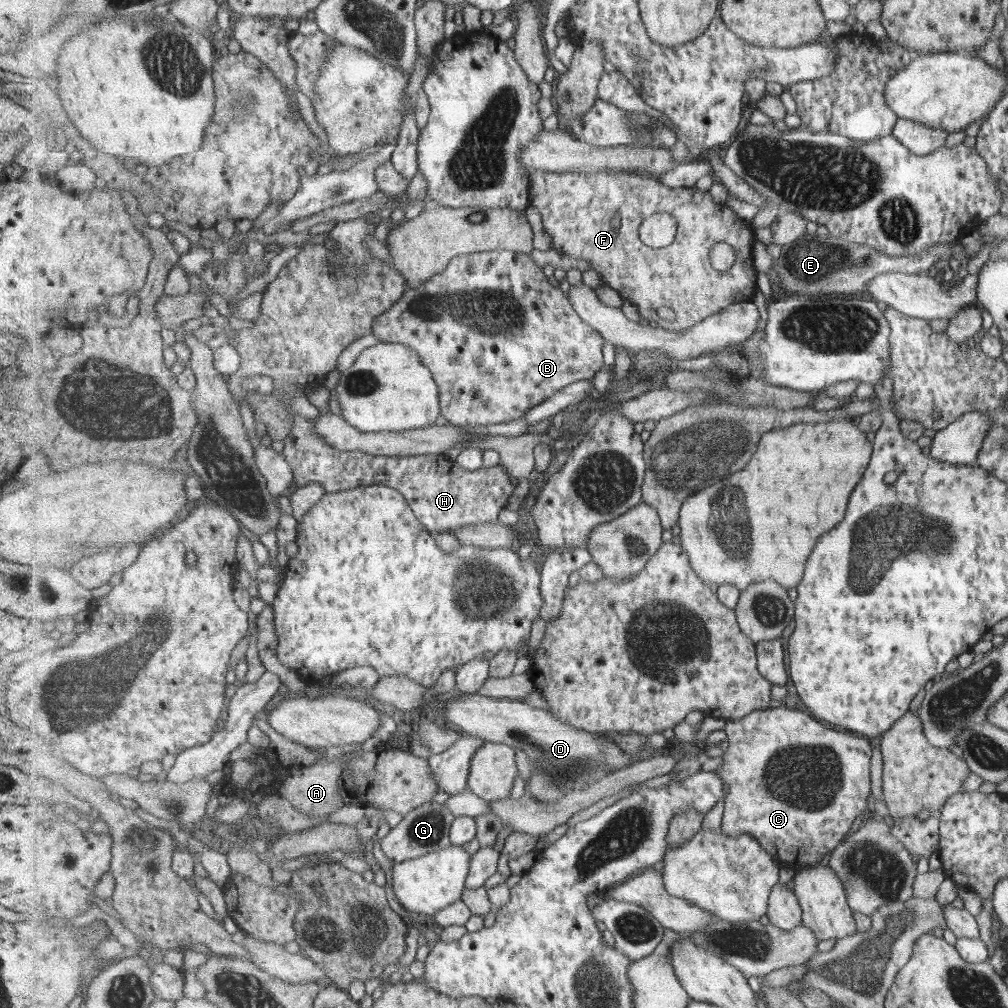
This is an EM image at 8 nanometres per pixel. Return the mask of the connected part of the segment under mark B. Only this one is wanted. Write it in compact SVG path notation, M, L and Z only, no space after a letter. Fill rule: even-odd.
M490 250L484 253L458 256L442 274L430 278L424 286L414 289L408 288L402 301L406 301L406 304L404 304L406 308L402 304L396 304L388 313L376 318L374 333L380 339L380 342L402 343L410 346L410 348L414 348L414 350L418 350L418 354L421 355L426 366L429 366L430 370L433 371L434 378L437 379L438 384L441 386L442 414L450 424L458 425L459 427L492 426L492 424L504 424L504 422L520 420L520 418L526 419L526 414L532 408L540 406L542 402L546 402L548 398L559 394L571 384L578 383L584 379L593 379L605 365L604 346L606 346L606 342L608 341L606 337L596 327L584 322L580 318L580 314L574 310L574 306L572 306L570 298L566 296L566 292L562 288L557 287L552 280L546 278L544 270L541 270L540 266L536 264L535 259L528 253ZM498 314L506 316L506 322L508 322L506 328L502 328L502 330L498 328L498 324L490 326L492 320L494 322L500 320Z

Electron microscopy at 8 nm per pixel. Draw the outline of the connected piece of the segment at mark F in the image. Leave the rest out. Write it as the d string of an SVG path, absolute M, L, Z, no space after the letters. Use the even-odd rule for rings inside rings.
M536 170L531 174L531 190L530 190L530 200L532 200L531 205L535 206L541 216L543 217L543 224L545 230L552 236L554 247L556 250L562 254L567 254L575 259L584 259L592 264L591 269L600 273L603 279L604 285L610 285L616 290L619 290L624 298L630 300L632 304L638 306L640 314L645 316L647 319L652 319L658 322L660 327L664 327L673 331L685 332L688 329L694 327L700 322L704 322L708 317L714 316L714 314L724 311L724 309L736 305L737 303L752 302L752 298L756 296L758 292L758 272L759 268L756 264L755 259L755 244L756 232L752 229L750 221L743 219L741 215L737 213L728 204L716 203L714 198L708 192L701 192L696 187L693 188L671 188L670 186L664 185L660 178L656 176L648 176L635 173L622 173L622 174L580 174L576 171L552 174L548 171L548 182L546 182L546 170ZM667 211L671 213L678 220L678 233L675 241L666 248L652 248L648 244L643 244L640 240L640 224L646 217L652 216L657 212ZM726 242L727 244L732 244L736 248L738 259L736 264L730 268L730 270L716 270L714 264L711 261L711 249L716 244L721 244ZM662 306L667 306L672 308L676 314L675 321L665 321L658 316L658 308Z

